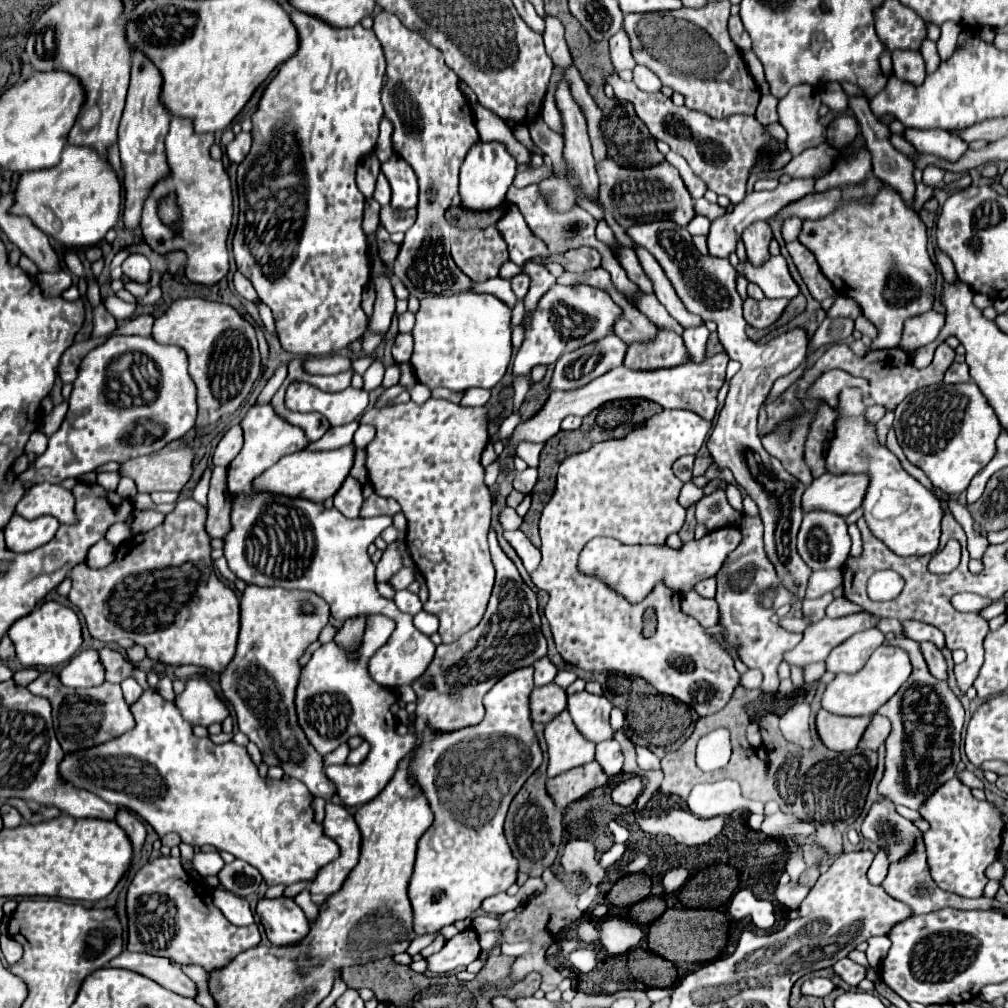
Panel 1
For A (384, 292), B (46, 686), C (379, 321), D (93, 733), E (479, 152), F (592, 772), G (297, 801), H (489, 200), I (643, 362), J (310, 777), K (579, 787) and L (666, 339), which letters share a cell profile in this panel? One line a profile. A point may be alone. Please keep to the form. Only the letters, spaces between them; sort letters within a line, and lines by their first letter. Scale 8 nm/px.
A C
B D
E H
F K
G
I L
J

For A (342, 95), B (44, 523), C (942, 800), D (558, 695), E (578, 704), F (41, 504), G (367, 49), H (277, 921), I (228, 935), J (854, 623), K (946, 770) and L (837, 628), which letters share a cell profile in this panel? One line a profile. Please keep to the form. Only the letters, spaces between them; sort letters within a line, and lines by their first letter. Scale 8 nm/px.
A G
B
C
D
E
F
H
I
J L
K

